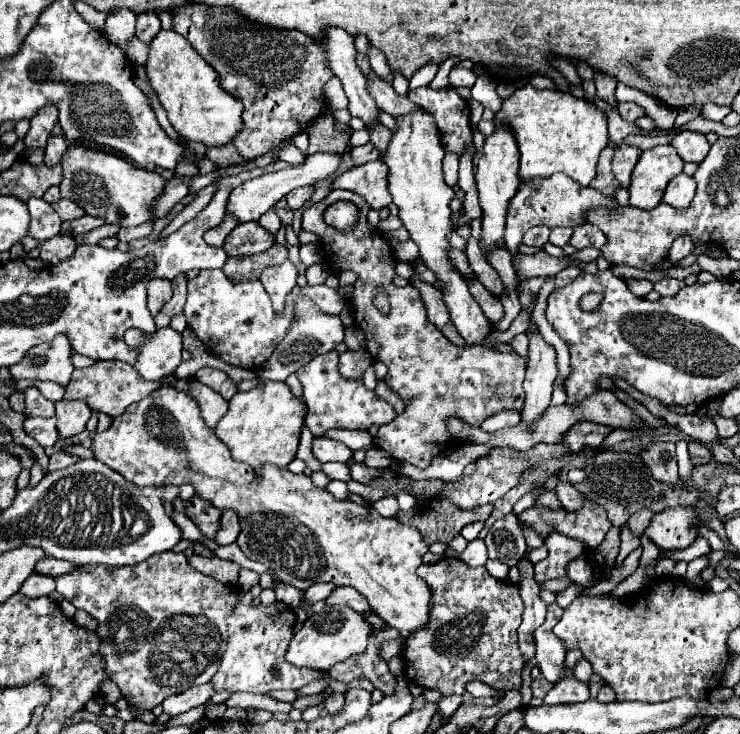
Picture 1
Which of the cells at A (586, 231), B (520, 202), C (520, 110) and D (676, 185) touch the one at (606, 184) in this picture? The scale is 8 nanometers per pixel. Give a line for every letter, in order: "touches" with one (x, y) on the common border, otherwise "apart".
A: apart
B: touches (600, 192)
C: touches (596, 165)
D: apart

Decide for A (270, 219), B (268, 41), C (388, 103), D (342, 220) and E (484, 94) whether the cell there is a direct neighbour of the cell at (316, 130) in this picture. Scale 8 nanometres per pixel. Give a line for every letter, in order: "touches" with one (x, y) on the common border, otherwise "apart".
A: apart
B: touches (313, 121)
C: apart
D: apart
E: apart

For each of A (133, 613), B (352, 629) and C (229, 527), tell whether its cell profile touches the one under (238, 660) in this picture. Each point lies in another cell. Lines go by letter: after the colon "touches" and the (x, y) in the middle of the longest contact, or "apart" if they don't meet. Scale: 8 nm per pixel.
A: touches (226, 636)
B: touches (295, 664)
C: apart

